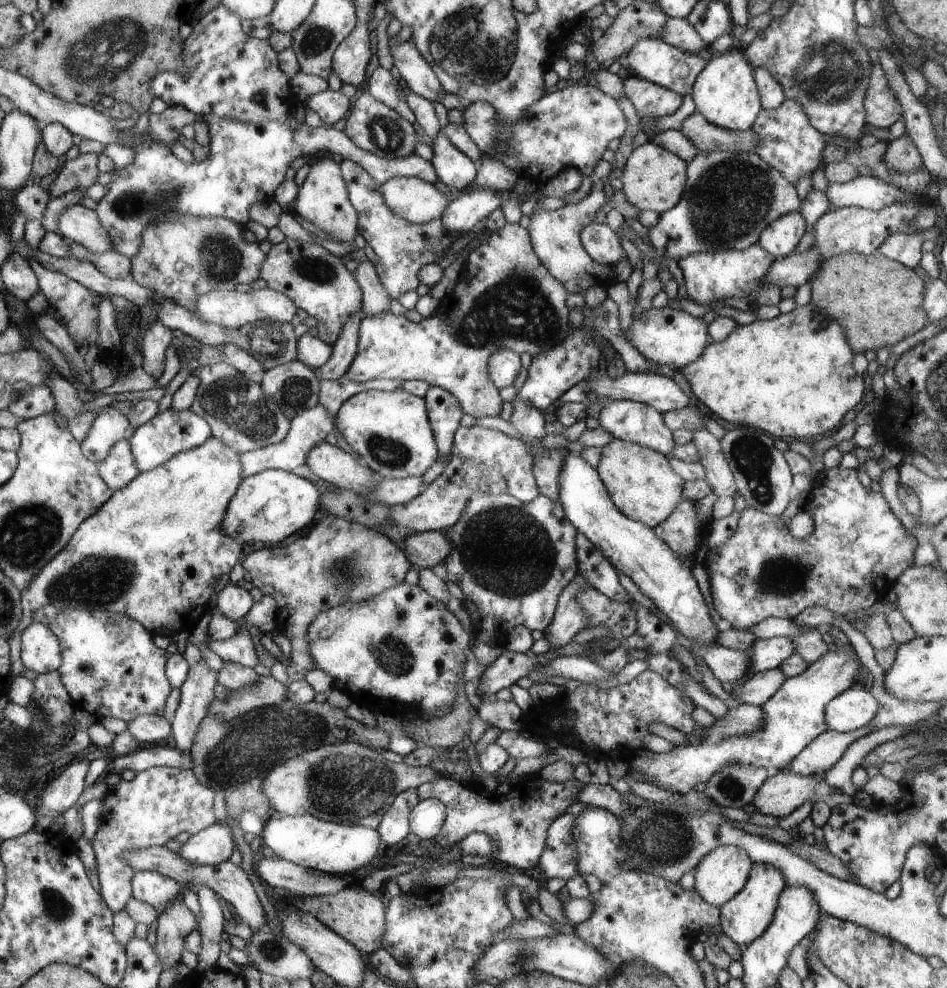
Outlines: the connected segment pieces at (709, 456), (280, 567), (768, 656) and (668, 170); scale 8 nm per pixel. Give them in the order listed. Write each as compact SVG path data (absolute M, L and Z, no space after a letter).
M705 428L693 432L692 442L698 447L702 466L711 493L716 497L712 507L713 520L726 518L734 510L734 494L737 489L734 473L727 463L721 442Z
M323 514L321 519L312 525L312 528L309 528L301 538L296 538L291 544L260 548L245 557L244 561L240 563L247 579L256 588L260 588L264 595L270 594L276 600L276 626L290 640L292 647L289 664L286 666L290 682L304 681L307 672L317 668L307 634L319 614L347 602L369 601L390 587L404 582L406 566L410 568L408 560L404 564L404 552L398 550L394 546L394 542L387 536L374 533L363 524L353 523L328 514Z
M787 636L756 639L750 650L750 675L768 669L778 669L790 655L795 653L794 641Z
M652 142L638 146L628 156L619 173L624 196L639 211L654 211L662 214L678 204L687 181L687 164L679 156Z

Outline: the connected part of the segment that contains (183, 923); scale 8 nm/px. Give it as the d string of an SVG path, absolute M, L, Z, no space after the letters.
M178 899L160 909L156 926L156 948L165 970L181 963L181 954L185 946L185 936L196 930L197 916Z

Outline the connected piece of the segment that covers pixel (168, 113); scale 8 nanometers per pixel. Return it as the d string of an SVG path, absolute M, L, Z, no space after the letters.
M168 107L162 113L151 113L149 127L151 135L165 145L178 141L182 128L186 124L194 124L197 114L184 107Z

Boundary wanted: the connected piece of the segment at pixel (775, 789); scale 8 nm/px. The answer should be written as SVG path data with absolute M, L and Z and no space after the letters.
M782 770L773 777L767 777L762 783L762 786L757 788L751 803L757 808L758 813L773 816L777 819L783 819L794 809L797 809L798 806L803 805L807 800L814 802L822 800L822 802L826 802L828 806L833 807L844 803L852 804L852 802L854 802L853 799L853 797L849 797L847 794L840 792L840 790L830 788L830 786L824 782L823 776L802 776L799 774L792 774L788 770Z

